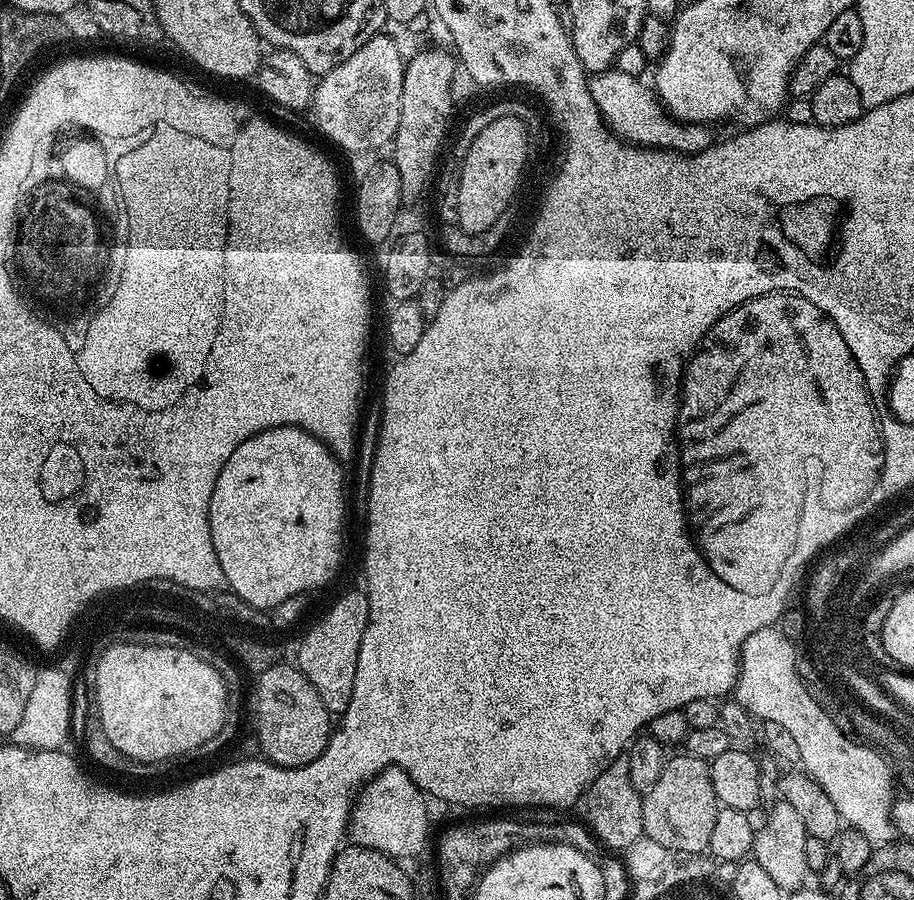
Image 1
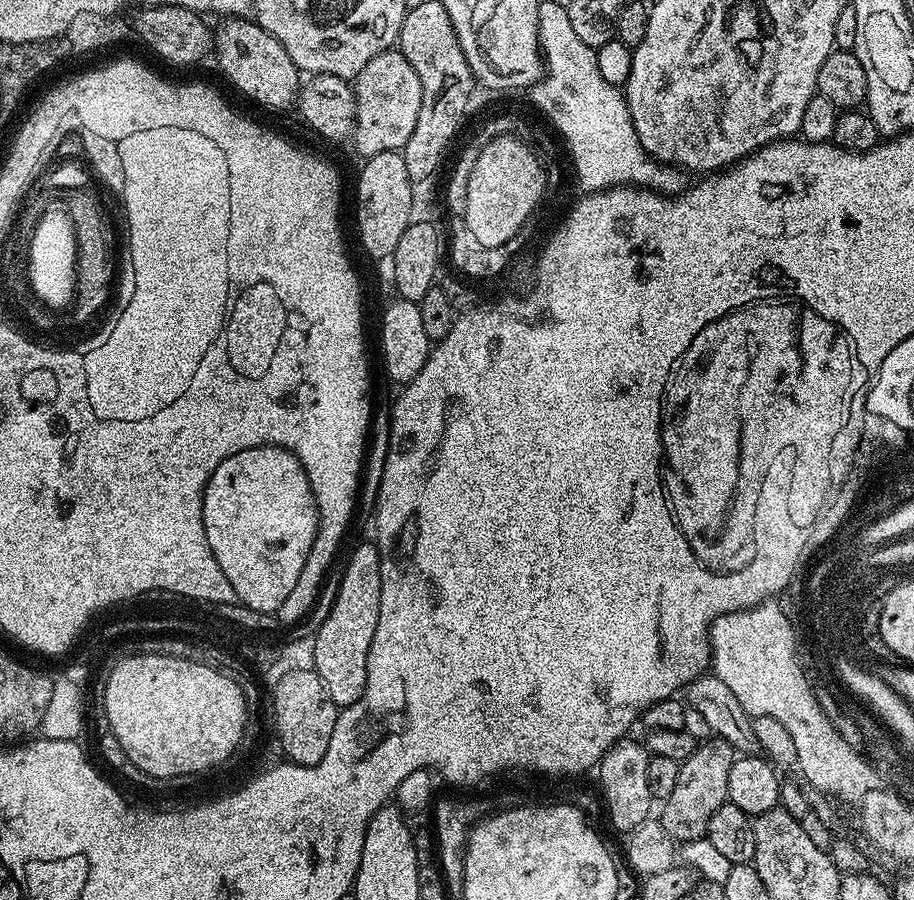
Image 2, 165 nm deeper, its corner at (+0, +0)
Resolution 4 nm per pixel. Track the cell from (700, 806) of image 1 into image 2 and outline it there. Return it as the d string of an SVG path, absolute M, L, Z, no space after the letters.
M709 738L697 743L694 754L690 754L690 758L681 763L674 791L662 802L661 808L664 809L658 812L661 826L673 841L703 840L707 837L714 810L718 810L718 806L727 801L730 766L734 766L737 758L738 753L730 746L730 742Z

